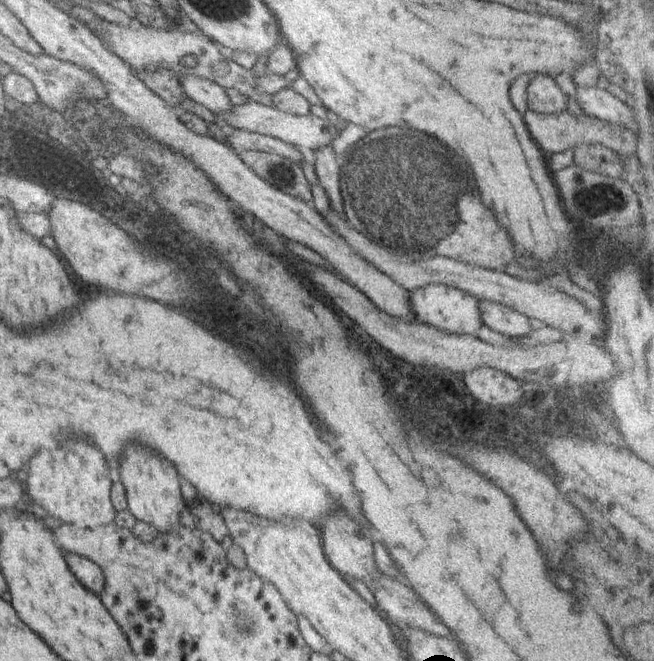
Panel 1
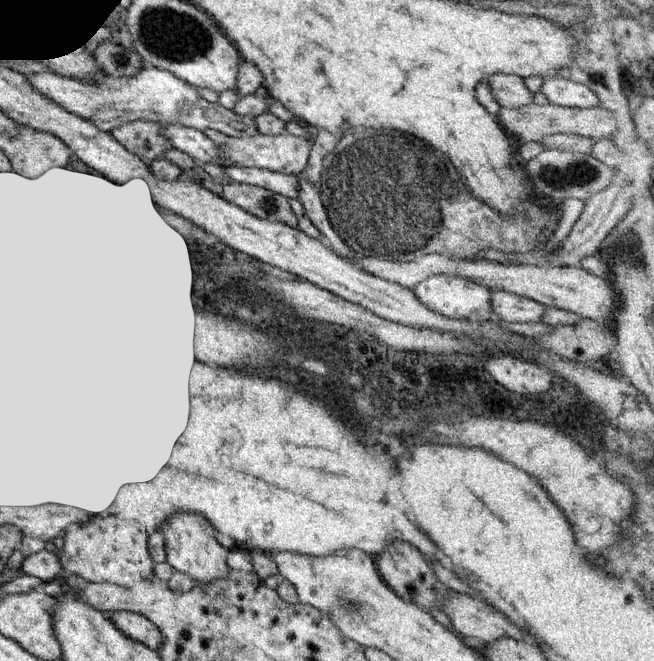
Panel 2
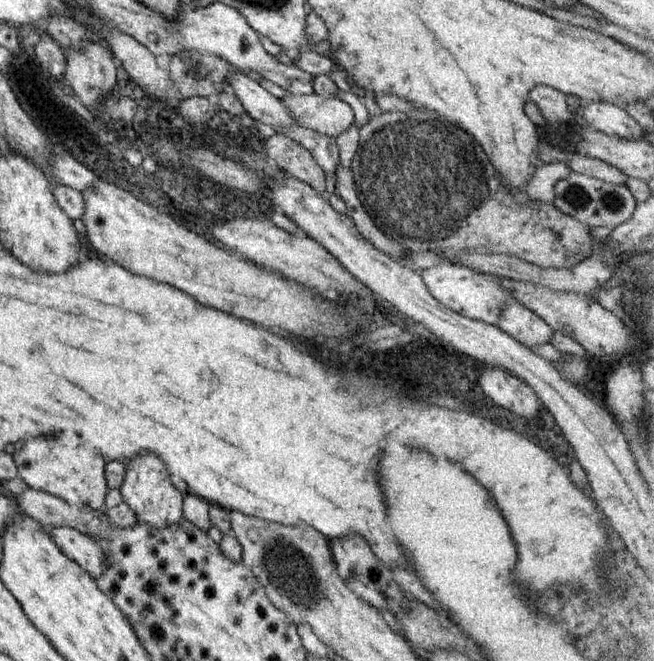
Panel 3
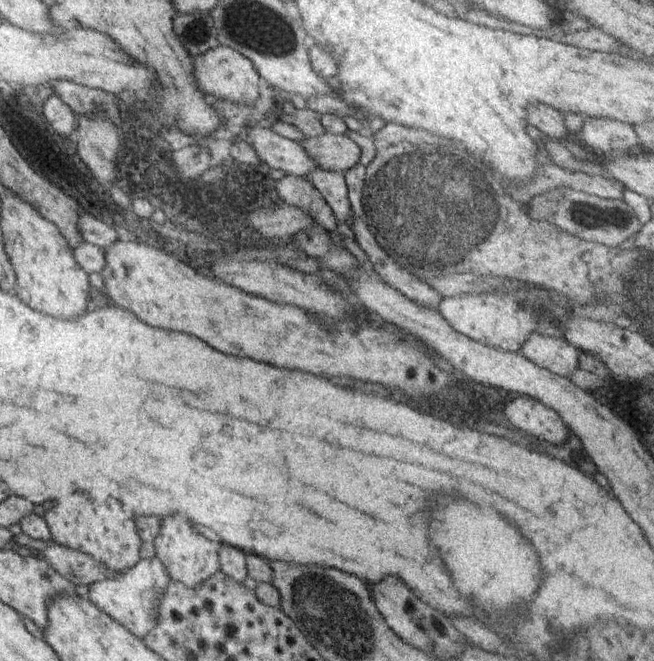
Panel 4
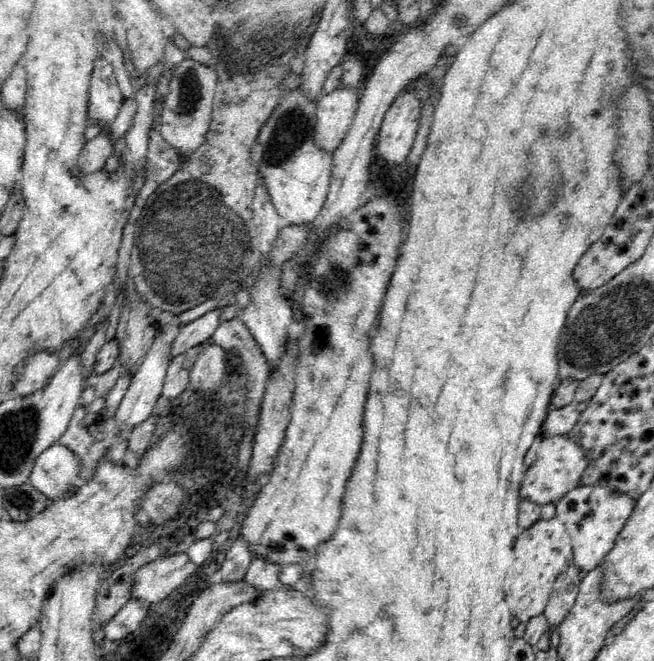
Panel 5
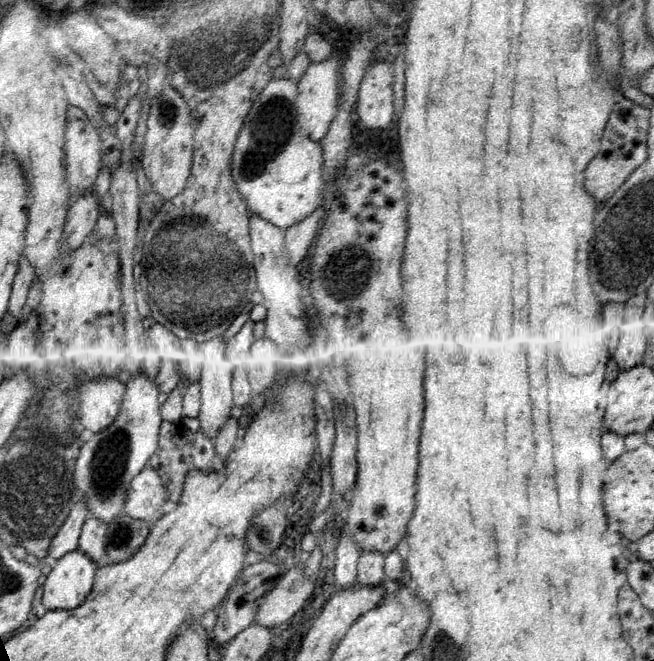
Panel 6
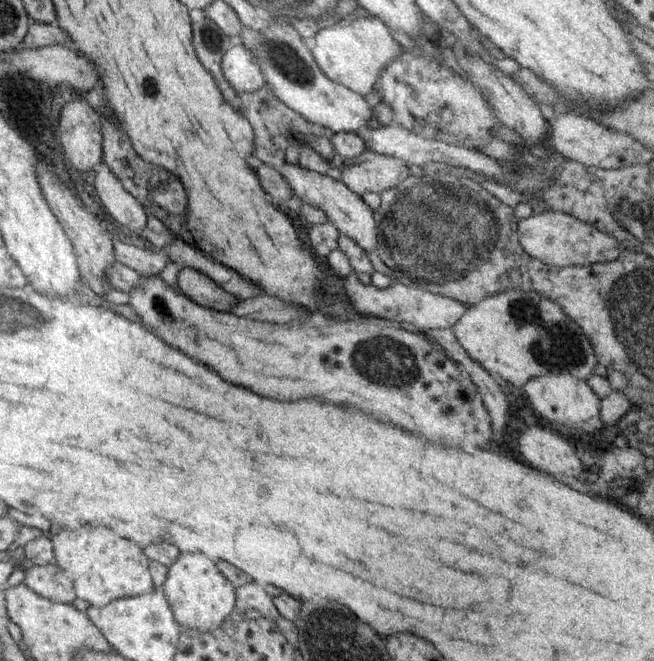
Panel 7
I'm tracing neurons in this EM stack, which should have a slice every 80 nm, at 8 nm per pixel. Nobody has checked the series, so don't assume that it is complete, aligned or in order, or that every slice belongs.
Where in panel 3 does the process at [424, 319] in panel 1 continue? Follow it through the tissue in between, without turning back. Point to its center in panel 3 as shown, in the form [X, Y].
[478, 296]

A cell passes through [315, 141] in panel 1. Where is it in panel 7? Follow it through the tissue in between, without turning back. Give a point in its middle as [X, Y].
[374, 176]

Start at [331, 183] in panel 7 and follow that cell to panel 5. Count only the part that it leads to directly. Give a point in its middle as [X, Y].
[145, 387]

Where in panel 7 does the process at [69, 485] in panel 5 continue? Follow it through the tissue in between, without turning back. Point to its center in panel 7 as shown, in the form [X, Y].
[241, 69]

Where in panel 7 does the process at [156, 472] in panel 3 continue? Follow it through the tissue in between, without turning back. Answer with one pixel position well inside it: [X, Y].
[202, 596]

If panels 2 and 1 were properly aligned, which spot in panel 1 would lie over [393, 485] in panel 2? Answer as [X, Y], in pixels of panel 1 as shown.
[354, 477]

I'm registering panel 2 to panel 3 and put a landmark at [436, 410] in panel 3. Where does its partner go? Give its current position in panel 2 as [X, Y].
[457, 413]

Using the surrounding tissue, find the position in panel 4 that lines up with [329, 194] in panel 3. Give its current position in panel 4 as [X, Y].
[340, 231]

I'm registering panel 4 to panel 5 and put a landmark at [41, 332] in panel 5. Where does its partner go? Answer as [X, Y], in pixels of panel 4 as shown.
[367, 56]

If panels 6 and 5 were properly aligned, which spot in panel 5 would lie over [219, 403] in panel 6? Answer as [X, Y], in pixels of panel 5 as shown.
[147, 387]

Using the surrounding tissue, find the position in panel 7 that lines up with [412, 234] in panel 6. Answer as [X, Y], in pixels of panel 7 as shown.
[402, 425]

